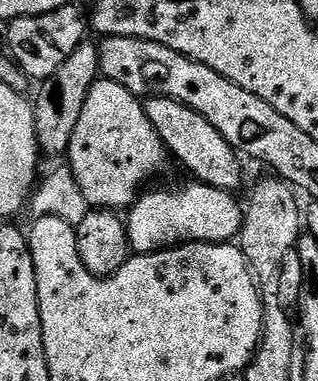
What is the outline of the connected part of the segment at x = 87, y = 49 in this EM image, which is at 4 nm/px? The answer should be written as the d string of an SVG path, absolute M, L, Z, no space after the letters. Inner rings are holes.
M92 41L80 43L59 65L59 69L50 79L40 84L41 92L33 103L33 116L35 117L35 131L37 133L37 146L42 152L49 155L64 156L71 145L71 137L75 133L75 125L79 125L79 117L83 114L83 105L87 101L87 93L99 78L101 70L101 52L98 44Z

